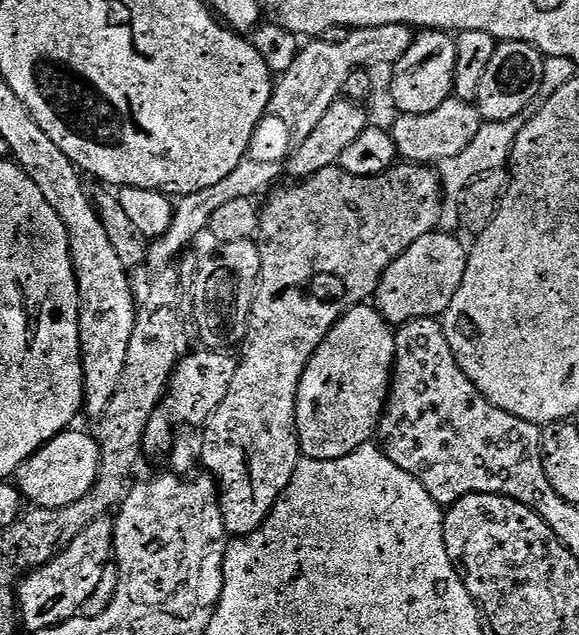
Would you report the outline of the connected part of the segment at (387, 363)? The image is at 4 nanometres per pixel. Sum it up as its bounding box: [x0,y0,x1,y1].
[296,303,396,460]

